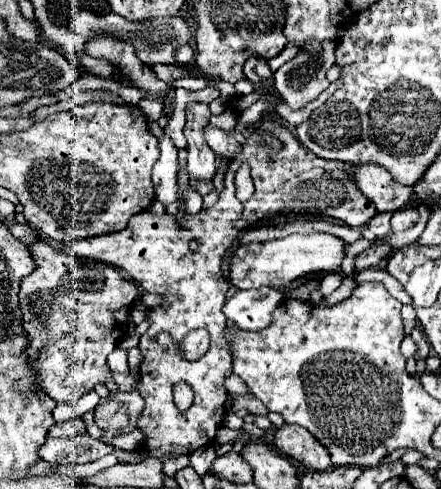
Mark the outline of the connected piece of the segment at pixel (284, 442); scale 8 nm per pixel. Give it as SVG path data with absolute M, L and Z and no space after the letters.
M283 424L275 428L273 446L277 452L301 462L309 470L327 470L331 466L329 452L303 426Z

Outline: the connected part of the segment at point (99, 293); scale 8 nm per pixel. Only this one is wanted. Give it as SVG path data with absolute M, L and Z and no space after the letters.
M35 240L27 246L35 262L35 270L23 278L19 290L21 306L21 326L27 336L27 350L31 368L35 370L37 384L41 390L55 402L77 404L77 400L93 390L95 384L107 384L113 380L113 374L107 364L107 356L117 348L119 340L129 326L129 308L139 296L139 288L133 280L125 280L113 266L65 254L51 248L45 240Z

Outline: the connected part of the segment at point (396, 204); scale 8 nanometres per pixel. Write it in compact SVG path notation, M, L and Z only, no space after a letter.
M345 162L345 172L351 176L355 186L375 204L377 212L401 210L413 200L413 186L403 186L379 164L351 164Z

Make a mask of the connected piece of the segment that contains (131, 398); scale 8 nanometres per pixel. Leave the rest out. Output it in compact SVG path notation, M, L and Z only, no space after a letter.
M111 392L109 398L101 398L97 408L83 416L87 434L105 442L133 432L141 418L143 406L145 402L139 392Z

